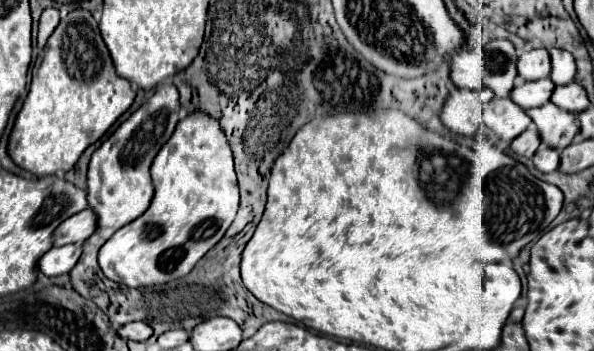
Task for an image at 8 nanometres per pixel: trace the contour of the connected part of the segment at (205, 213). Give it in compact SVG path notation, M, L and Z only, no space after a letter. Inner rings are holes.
M187 115L151 167L155 197L149 209L113 233L99 251L107 279L127 287L165 285L189 275L199 259L215 247L231 227L239 209L239 185L233 155L217 119Z

